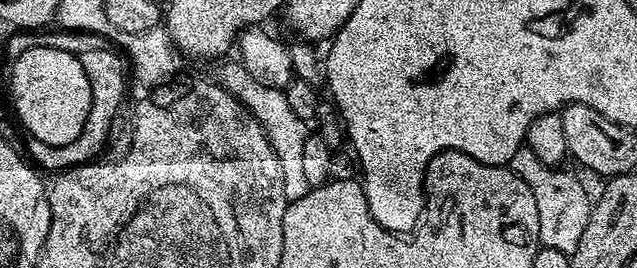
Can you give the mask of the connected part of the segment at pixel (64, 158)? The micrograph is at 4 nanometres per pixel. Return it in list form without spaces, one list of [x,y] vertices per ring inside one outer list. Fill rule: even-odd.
[[[114,48],[111,49],[87,49],[84,53],[78,54],[81,67],[85,67],[85,75],[89,75],[91,80],[89,119],[85,119],[85,127],[81,131],[81,135],[77,135],[77,139],[73,139],[73,143],[53,147],[34,139],[28,140],[26,152],[29,157],[29,152],[31,152],[30,160],[36,166],[44,165],[47,169],[55,169],[54,171],[66,171],[74,169],[77,165],[94,162],[98,158],[95,156],[102,151],[103,144],[106,143],[107,136],[110,135],[111,128],[115,125],[115,116],[118,115],[119,108],[123,105],[123,96],[127,93],[127,81],[129,85],[128,66],[125,64],[124,58]]]

